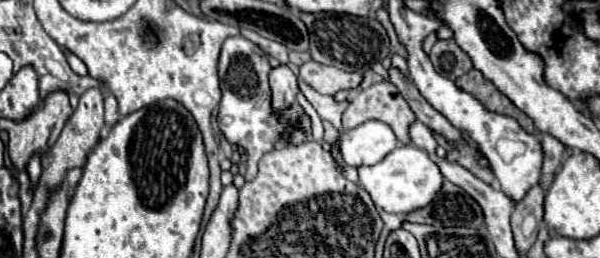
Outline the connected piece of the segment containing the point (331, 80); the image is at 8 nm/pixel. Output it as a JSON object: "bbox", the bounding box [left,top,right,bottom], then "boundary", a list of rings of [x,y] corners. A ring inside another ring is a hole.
{"bbox":[299,59,363,95],"boundary":[[[313,59],[299,67],[299,77],[323,95],[335,95],[341,89],[355,89],[363,79],[359,73],[345,73],[337,67],[329,67]]]}

